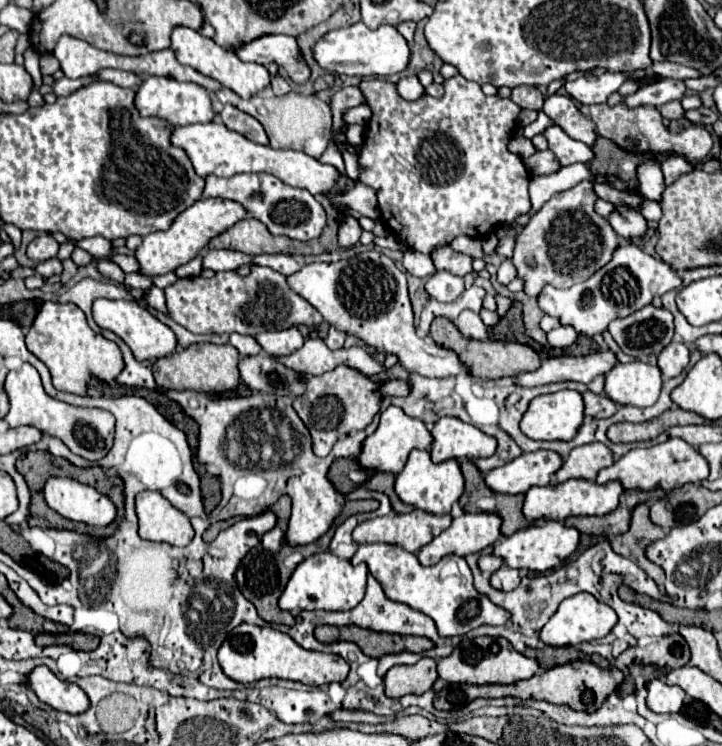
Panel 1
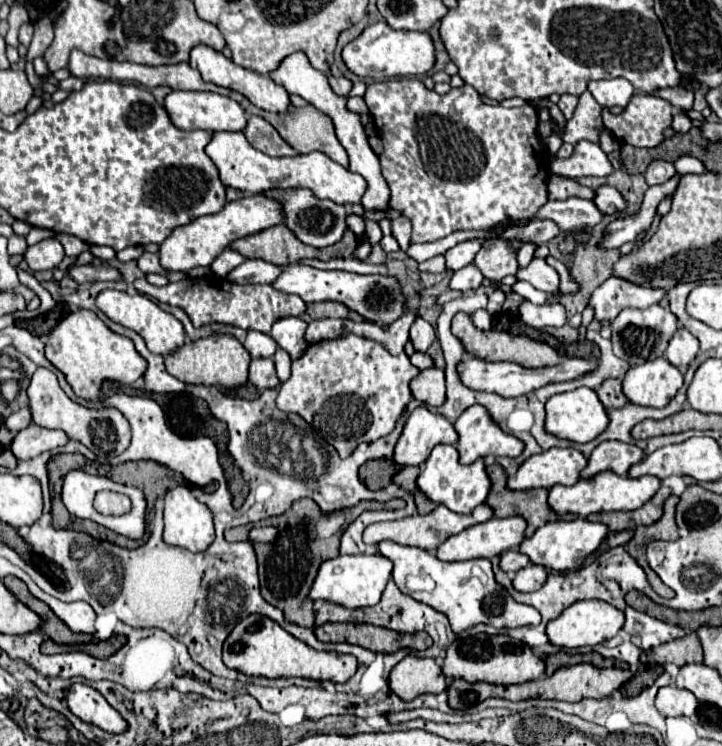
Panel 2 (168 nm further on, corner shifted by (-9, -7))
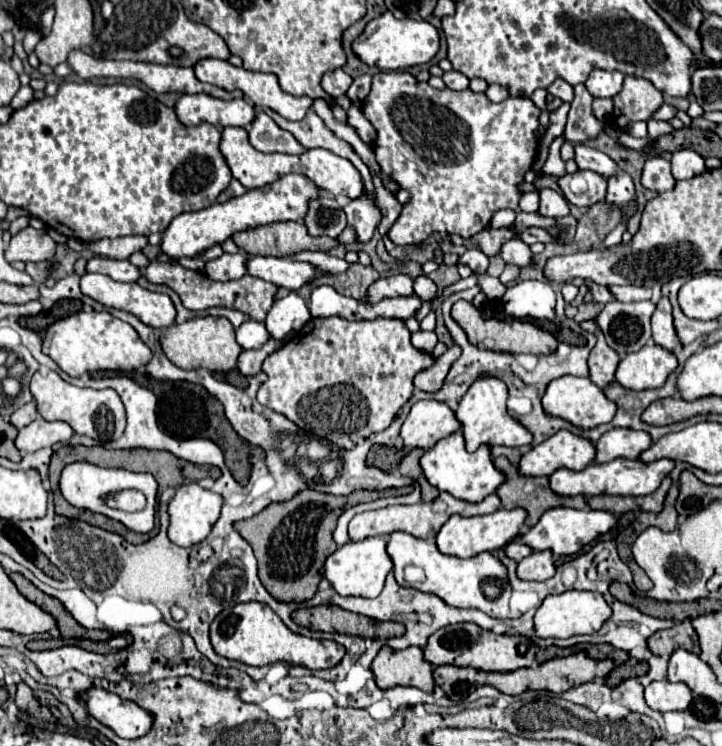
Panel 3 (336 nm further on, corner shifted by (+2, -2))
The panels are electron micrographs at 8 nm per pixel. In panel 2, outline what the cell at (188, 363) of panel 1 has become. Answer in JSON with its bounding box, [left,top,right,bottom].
[165,333,251,389]

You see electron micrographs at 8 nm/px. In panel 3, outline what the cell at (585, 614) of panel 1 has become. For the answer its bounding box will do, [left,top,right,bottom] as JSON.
[534,590,612,638]

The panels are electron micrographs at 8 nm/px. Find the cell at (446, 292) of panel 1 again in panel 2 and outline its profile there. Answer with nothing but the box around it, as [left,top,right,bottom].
[451,265,483,291]

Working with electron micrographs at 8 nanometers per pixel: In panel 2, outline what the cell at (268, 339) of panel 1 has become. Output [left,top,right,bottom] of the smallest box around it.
[271,315,307,359]

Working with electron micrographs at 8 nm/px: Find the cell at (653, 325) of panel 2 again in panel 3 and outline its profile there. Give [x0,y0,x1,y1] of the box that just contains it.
[596,302,656,356]

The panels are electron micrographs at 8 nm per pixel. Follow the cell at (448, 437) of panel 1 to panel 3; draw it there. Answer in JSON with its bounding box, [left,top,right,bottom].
[456,376,532,452]

